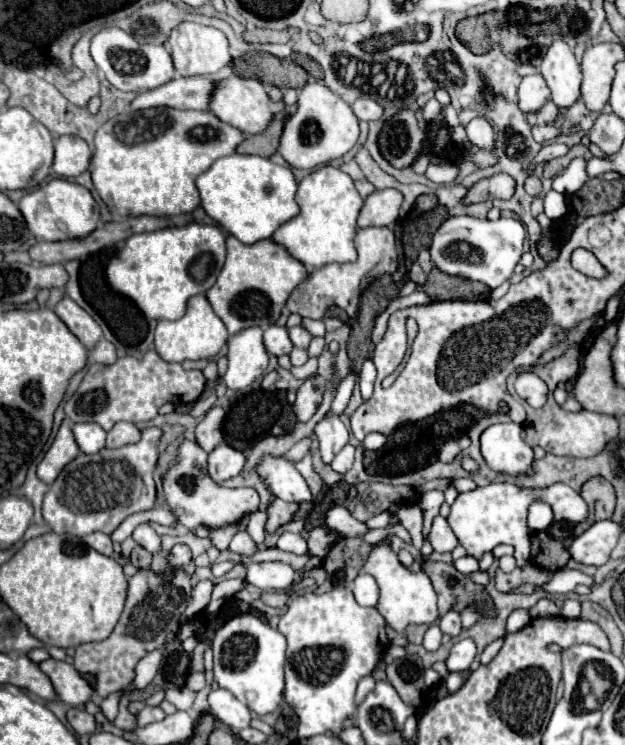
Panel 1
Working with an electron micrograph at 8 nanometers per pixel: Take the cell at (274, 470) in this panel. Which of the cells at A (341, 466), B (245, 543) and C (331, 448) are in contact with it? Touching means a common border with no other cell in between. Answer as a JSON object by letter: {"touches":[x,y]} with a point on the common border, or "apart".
{"A":"apart","B":"apart","C":"apart"}

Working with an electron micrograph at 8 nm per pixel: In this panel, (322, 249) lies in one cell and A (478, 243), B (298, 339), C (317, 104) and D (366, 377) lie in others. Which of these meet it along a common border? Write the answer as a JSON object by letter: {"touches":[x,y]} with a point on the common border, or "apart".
{"A":"apart","B":"apart","C":{"touches":[319,166]},"D":"apart"}

